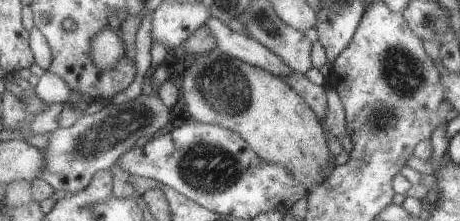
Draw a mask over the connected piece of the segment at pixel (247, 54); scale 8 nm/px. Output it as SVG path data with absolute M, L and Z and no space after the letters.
M212 16L206 26L216 35L218 48L234 59L253 64L279 77L286 77L293 71L267 46L245 33L231 30L219 18Z

